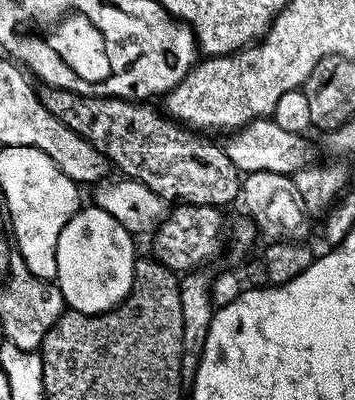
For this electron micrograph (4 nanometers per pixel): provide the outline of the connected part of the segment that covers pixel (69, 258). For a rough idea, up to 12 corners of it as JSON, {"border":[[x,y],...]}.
{"border":[[84,206],[57,237],[54,282],[72,311],[114,309],[135,280],[136,240]]}

